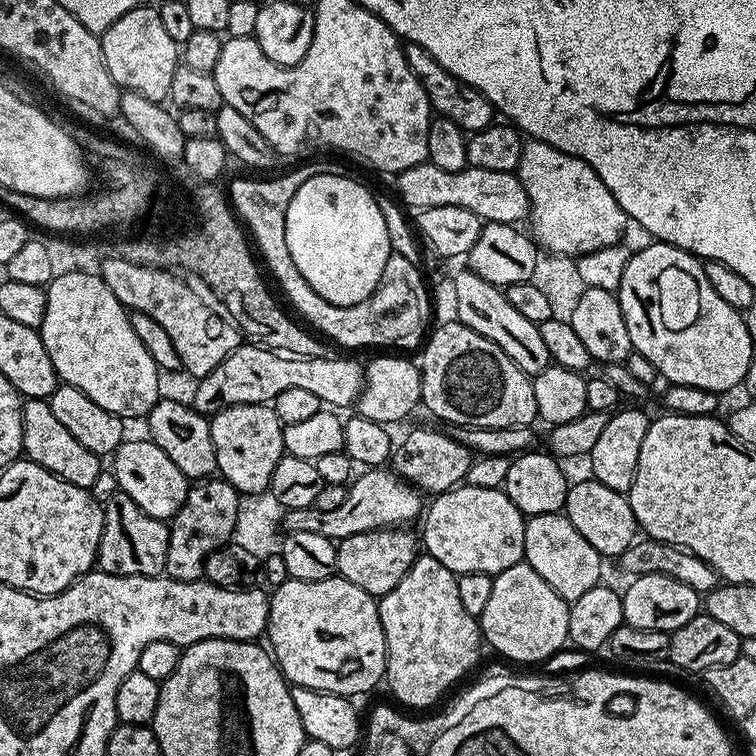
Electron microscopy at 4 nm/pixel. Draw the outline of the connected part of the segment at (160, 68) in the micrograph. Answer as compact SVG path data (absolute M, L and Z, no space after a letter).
M159 7L135 8L118 18L100 36L102 54L106 58L106 70L121 90L137 92L142 98L157 102L169 99L170 82L174 82L174 70L178 66L178 45L162 27Z

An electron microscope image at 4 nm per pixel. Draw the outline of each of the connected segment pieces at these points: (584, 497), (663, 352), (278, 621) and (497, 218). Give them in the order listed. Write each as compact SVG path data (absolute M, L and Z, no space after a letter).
M597 480L578 482L569 487L562 512L568 517L574 530L578 530L578 534L582 534L582 538L586 538L586 542L590 542L594 550L598 550L601 558L618 558L638 539L636 515L627 495L618 490L610 490L610 486L602 486L602 482Z
M648 242L644 249L633 251L630 262L626 262L626 274L622 274L622 282L620 283L620 291L618 299L622 306L622 314L626 318L626 330L630 330L630 342L634 352L642 355L649 360L656 368L657 373L661 377L665 376L669 385L681 384L686 387L698 387L704 391L710 391L717 394L724 394L731 388L739 389L746 378L746 370L750 370L750 358L754 354L754 342L750 338L750 330L746 330L746 322L744 321L741 309L722 302L722 297L716 293L714 286L710 286L710 278L706 278L704 273L704 264L691 252L676 248L672 244L663 242Z
M339 574L321 580L290 578L282 582L282 586L272 588L268 602L266 640L285 680L297 688L357 698L363 692L370 691L379 680L381 683L386 676L388 651L377 597L362 590L362 586L354 586L354 582Z
M430 163L410 166L395 177L396 188L400 191L399 199L409 209L419 210L430 206L462 206L462 210L470 210L478 214L481 221L489 224L515 224L529 215L528 195L516 172L502 170L482 170L471 166L451 172L441 170Z

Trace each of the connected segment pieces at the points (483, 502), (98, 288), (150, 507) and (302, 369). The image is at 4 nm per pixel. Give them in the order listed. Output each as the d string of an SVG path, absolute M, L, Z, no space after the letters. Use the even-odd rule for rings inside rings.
M457 486L427 505L422 544L427 555L438 558L457 574L486 572L495 574L524 559L524 513L510 502L500 488L484 489Z
M74 272L53 277L46 291L46 318L38 331L57 377L81 388L102 410L110 410L121 418L147 417L162 399L162 372L146 346L136 343L129 313L114 298L110 286L100 276ZM135 368L136 376L124 373Z
M128 438L119 444L110 457L110 469L117 480L119 491L130 494L136 505L150 514L150 518L168 522L178 514L178 510L182 510L190 481L182 474L182 470L178 470L178 466L174 466L174 461L170 454L166 454L166 450L159 448L150 438L143 439Z
M255 342L241 343L240 347L234 351L210 374L199 377L196 393L190 397L190 403L197 412L209 418L216 415L223 408L238 406L239 404L268 404L275 401L282 390L290 390L294 386L299 386L301 390L311 390L321 405L331 406L333 409L340 408L351 409L360 398L360 392L364 388L364 370L365 365L359 364L356 360L351 360L351 355L340 354L344 356L327 356L321 354L318 356L301 356L297 358L292 354L281 354L267 346L261 346Z

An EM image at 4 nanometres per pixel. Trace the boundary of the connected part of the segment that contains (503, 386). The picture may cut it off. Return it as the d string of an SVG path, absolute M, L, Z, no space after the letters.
M459 322L444 324L431 336L432 333L423 345L424 357L418 360L422 378L420 398L425 409L428 407L445 425L462 424L465 428L526 428L537 423L533 377L527 376L490 338Z

